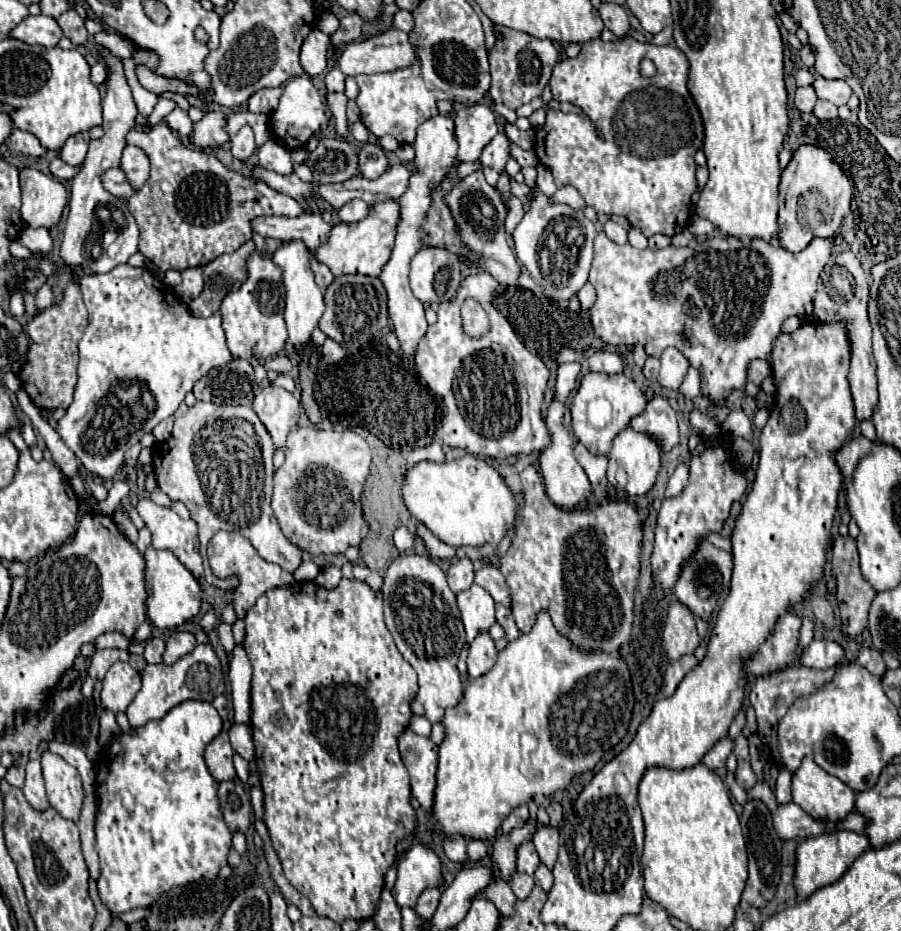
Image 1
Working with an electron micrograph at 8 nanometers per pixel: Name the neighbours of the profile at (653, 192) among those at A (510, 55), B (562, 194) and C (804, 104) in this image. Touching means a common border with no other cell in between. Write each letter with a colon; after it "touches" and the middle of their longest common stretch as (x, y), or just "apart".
A: touches (552, 69)
B: touches (576, 191)
C: apart

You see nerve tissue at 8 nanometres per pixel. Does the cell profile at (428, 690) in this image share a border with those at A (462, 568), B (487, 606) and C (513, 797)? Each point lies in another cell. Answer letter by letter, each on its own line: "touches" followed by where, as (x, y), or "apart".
A: touches (448, 584)
B: touches (460, 617)
C: touches (453, 705)

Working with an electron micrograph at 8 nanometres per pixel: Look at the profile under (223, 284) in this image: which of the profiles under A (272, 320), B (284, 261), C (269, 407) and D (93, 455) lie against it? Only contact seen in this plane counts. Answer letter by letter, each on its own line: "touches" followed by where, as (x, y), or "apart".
A: touches (241, 285)
B: apart
C: apart
D: touches (199, 316)

